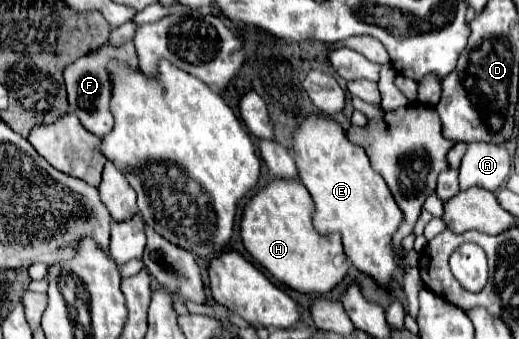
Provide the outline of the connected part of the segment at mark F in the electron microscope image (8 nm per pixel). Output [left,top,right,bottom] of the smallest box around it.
[64,41,138,135]

